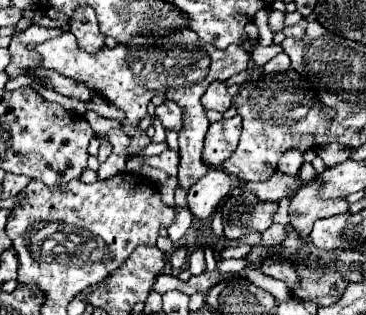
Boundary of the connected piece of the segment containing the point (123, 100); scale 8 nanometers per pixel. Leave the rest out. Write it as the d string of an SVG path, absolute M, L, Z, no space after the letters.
M182 27L176 33L166 35L166 39L156 39L146 35L132 37L126 43L118 43L114 49L102 47L98 53L82 51L76 43L76 37L70 31L66 31L54 39L38 43L36 51L40 53L42 65L46 69L54 69L76 83L86 83L88 89L92 89L102 99L124 111L122 131L130 137L130 143L124 151L126 157L138 155L152 142L146 132L138 129L138 123L147 114L148 103L152 101L152 97L164 95L166 99L178 103L182 107L182 129L178 133L180 141L178 179L184 189L192 187L210 169L208 165L202 163L202 143L210 123L204 115L200 97L204 95L210 83L226 81L228 77L248 69L250 61L250 53L244 51L240 45L228 47L226 51L218 51L216 47L210 47L208 43L200 41L200 37L188 27Z

